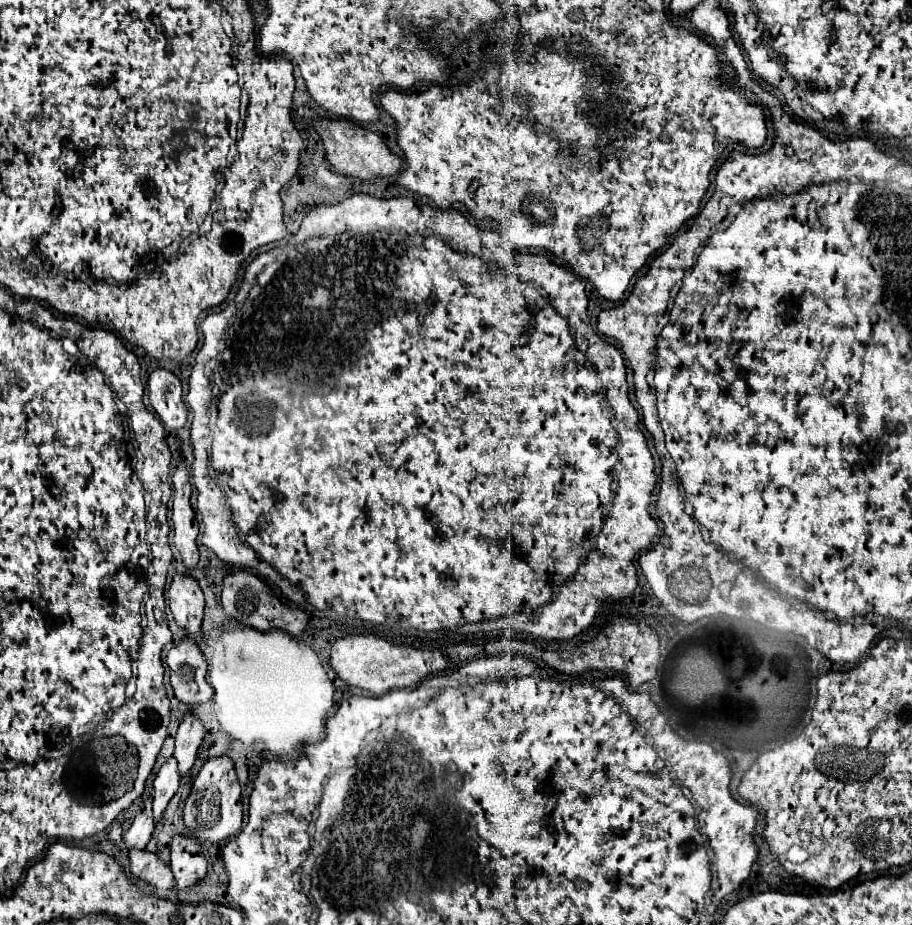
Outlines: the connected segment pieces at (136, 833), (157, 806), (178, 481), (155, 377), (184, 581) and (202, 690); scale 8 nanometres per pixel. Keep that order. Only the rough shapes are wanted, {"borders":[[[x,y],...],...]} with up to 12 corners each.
{"borders":[[[151,799],[123,833],[127,849],[145,849],[155,825]],[[171,757],[153,781],[153,819],[161,821],[179,787]],[[189,471],[173,475],[175,547],[187,571],[197,569],[199,525],[191,509]],[[165,369],[147,381],[149,403],[167,431],[187,421],[181,381]],[[175,575],[169,607],[187,635],[199,635],[203,591]],[[185,639],[167,653],[175,697],[189,709],[213,699],[207,663]]]}

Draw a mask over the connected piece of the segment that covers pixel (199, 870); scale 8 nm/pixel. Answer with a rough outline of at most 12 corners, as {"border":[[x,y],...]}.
{"border":[[193,837],[171,841],[169,865],[177,889],[197,885],[207,859]]}

